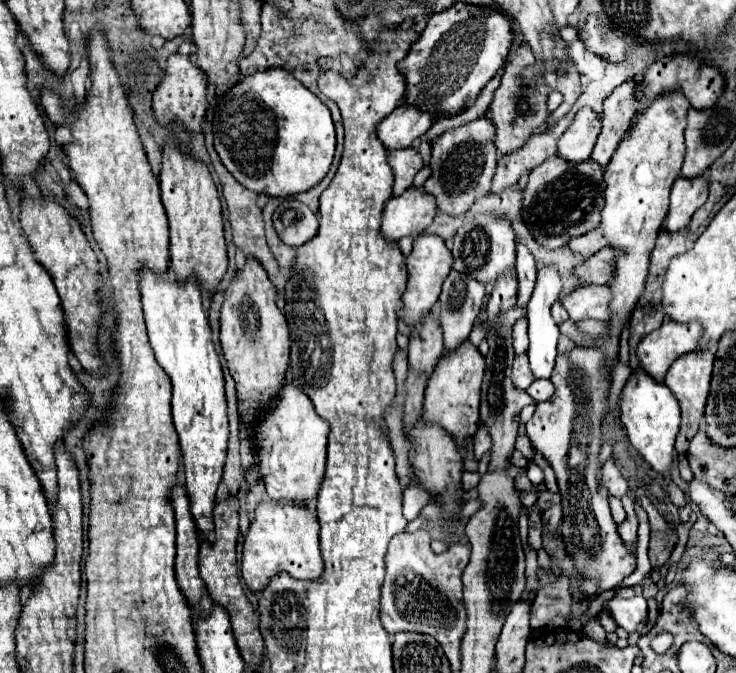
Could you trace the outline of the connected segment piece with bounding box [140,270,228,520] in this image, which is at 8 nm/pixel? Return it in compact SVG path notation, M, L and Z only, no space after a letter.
M140 270L142 276L142 304L144 304L144 318L148 326L150 346L156 354L158 364L166 370L166 374L172 380L172 416L174 426L180 438L182 448L182 462L184 462L184 476L186 476L186 494L190 500L190 512L194 520L210 518L214 508L214 496L216 488L222 480L222 468L226 458L226 442L228 442L228 416L226 416L226 396L224 396L224 378L218 354L212 344L210 324L208 316L202 306L202 294L194 280L188 280L186 284L178 284L172 276L172 270L162 274L162 280L158 274Z

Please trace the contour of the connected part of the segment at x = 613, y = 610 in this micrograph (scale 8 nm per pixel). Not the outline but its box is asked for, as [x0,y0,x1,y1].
[604,598,648,632]

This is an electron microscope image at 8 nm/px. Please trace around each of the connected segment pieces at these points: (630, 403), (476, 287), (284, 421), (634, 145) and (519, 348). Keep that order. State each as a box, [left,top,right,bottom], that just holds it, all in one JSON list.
[[620,368,680,472],[438,270,484,350],[256,384,330,504],[558,92,690,360],[512,316,528,354]]

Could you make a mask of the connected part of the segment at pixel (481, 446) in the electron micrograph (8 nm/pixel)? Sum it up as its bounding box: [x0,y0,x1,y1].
[474,422,492,458]

